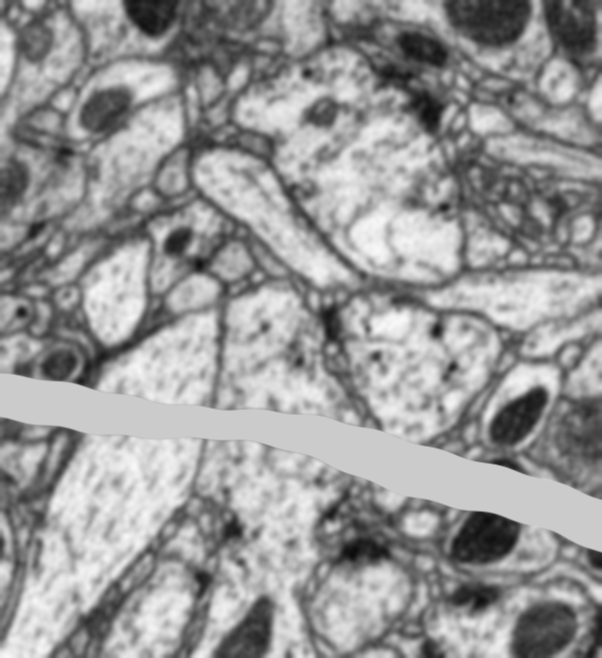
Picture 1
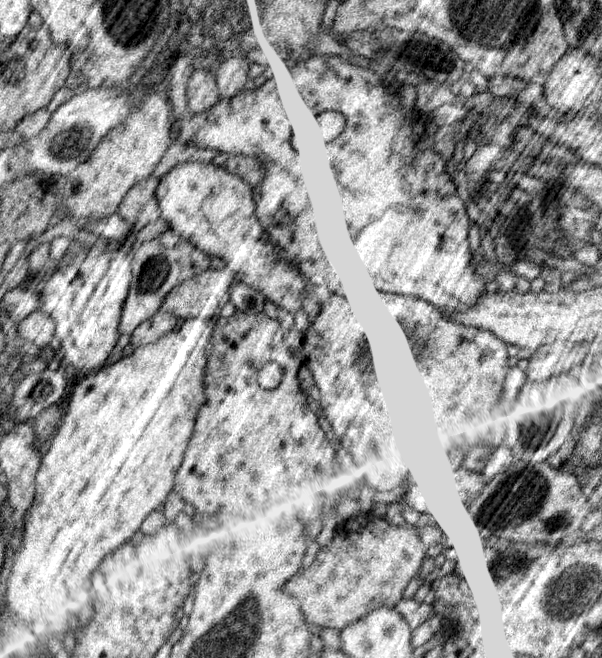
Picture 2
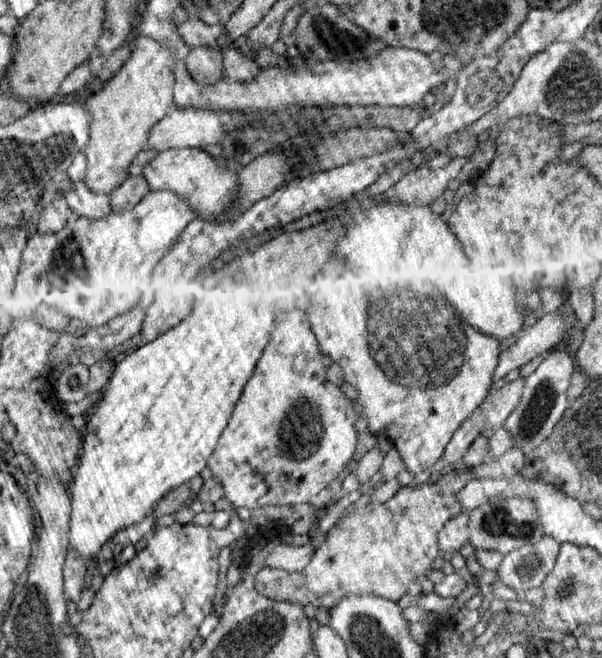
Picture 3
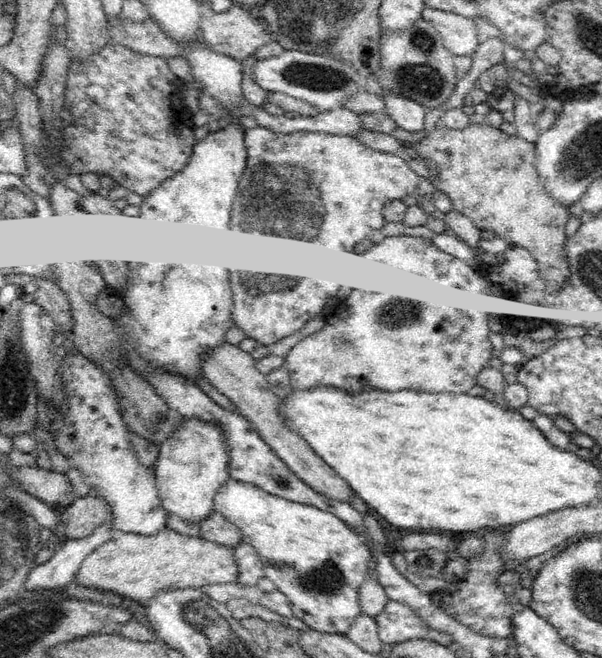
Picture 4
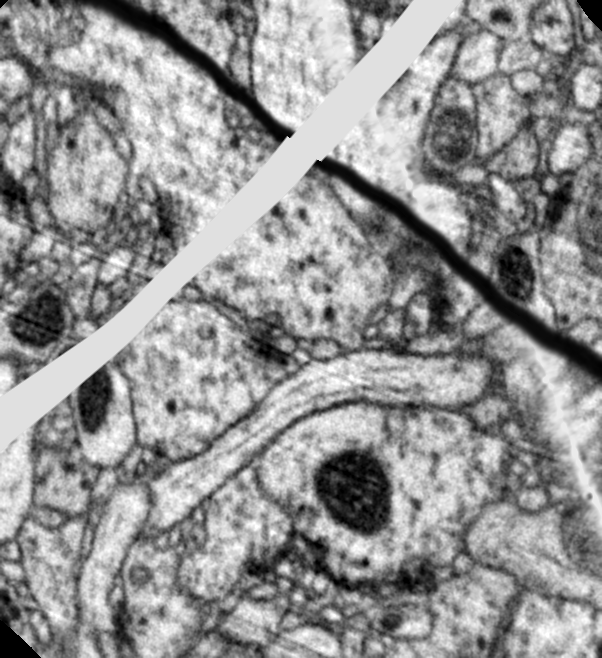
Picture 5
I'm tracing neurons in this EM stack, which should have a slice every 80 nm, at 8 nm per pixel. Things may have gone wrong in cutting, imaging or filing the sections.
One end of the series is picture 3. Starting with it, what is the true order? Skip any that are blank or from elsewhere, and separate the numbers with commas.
3, 4, 2, 1, 5

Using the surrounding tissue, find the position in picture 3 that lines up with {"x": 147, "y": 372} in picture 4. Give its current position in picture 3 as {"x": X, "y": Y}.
{"x": 319, "y": 178}

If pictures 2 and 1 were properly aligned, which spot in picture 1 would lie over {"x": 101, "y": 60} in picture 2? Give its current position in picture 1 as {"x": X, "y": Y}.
{"x": 120, "y": 37}

